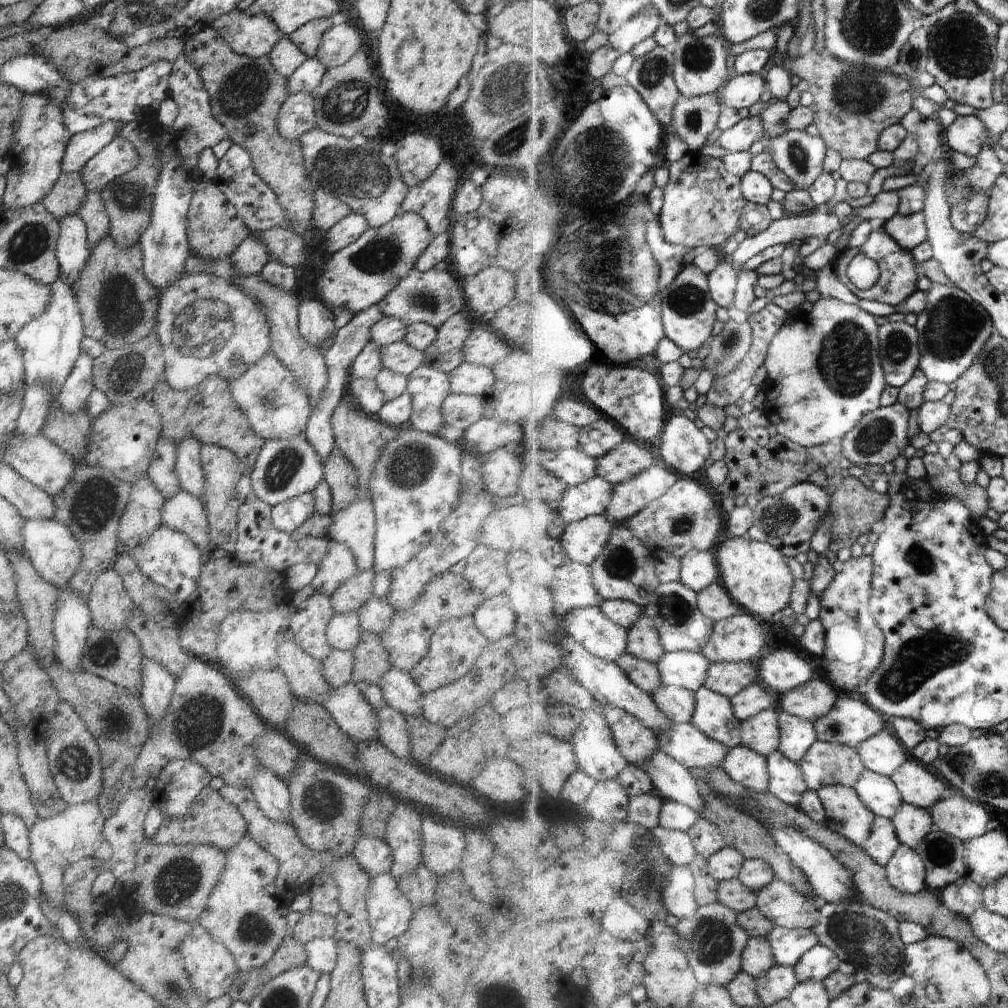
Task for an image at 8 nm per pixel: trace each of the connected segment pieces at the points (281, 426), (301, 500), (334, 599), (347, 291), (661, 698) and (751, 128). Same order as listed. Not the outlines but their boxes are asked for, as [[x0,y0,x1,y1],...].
[[226,352,312,441],[271,493,315,534],[330,571,375,615],[316,211,433,315],[654,684,697,723],[720,117,764,152]]

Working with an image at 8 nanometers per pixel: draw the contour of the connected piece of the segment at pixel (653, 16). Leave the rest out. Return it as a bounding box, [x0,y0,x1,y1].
[612,6,665,54]

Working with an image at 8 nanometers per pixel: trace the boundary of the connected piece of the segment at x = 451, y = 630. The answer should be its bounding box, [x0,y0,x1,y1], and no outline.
[408,616,491,694]

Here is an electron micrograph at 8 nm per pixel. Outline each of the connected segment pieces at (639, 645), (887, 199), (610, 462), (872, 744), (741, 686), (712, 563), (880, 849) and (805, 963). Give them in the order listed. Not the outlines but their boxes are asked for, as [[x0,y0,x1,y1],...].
[[628,617,667,664],[844,190,901,224],[598,440,656,486],[859,729,911,777],[705,662,762,699],[682,551,720,592],[865,816,902,867],[797,944,842,982]]

